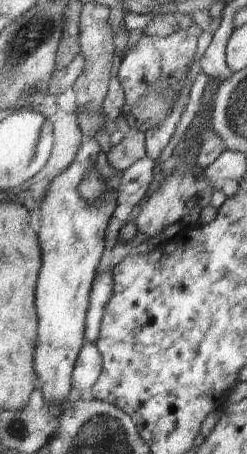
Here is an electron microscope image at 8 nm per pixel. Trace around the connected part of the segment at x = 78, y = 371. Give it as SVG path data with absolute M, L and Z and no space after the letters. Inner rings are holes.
M86 342L73 373L73 388L78 394L90 391L102 374L103 354L96 342Z

